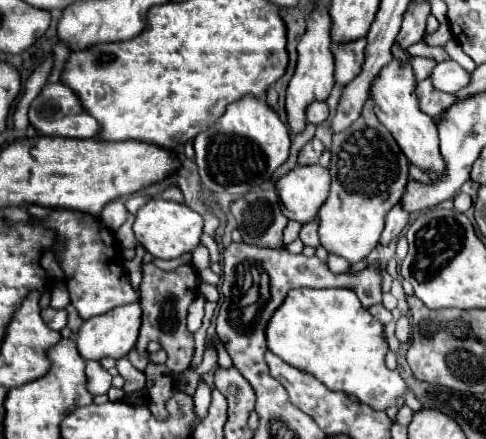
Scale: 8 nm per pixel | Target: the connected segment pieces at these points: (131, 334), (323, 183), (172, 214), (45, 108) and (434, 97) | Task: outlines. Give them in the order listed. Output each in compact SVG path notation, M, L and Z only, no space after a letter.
M140 303L134 305L122 305L116 307L104 315L96 315L90 317L82 323L80 331L76 333L76 349L80 353L80 357L84 357L86 361L100 361L104 357L112 357L112 359L120 359L126 357L126 353L136 345L138 339L138 329L140 329Z
M296 165L276 183L284 215L302 225L316 219L328 189L330 173L322 165Z
M152 199L146 205L142 205L136 213L136 221L134 221L134 233L138 237L138 241L144 245L144 249L160 259L174 259L180 257L192 249L196 249L196 245L200 243L200 235L202 235L202 215L192 211L188 205L184 203L176 203L176 201L164 201L164 199Z
M48 83L40 95L32 101L28 111L30 125L36 129L38 135L50 135L50 137L76 137L76 139L88 139L98 135L98 123L88 113L82 113L78 105L78 97L70 93L62 83Z
M430 79L420 81L418 87L416 87L416 93L418 93L420 111L426 113L426 115L430 115L430 117L436 117L438 113L442 113L444 109L448 109L454 103L454 95L442 93L442 91L434 89L430 85Z

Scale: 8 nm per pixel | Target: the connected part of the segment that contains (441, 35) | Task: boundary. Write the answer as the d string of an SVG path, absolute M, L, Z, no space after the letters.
M448 22L440 24L434 33L424 35L424 43L430 45L430 47L434 47L434 45L446 45L446 41L450 41L450 39L452 39L452 33L450 33Z

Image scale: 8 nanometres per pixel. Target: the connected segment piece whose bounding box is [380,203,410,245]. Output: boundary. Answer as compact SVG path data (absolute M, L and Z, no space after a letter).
M400 203L394 209L390 209L390 213L386 215L386 227L384 227L382 235L380 235L380 245L388 245L392 239L398 239L402 229L408 223L408 217L410 215L406 211L402 211Z

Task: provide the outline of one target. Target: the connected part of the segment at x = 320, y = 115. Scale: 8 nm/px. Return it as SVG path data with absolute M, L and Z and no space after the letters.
M312 101L306 107L306 121L314 123L314 125L320 125L326 119L328 119L328 105L326 105L326 101Z

